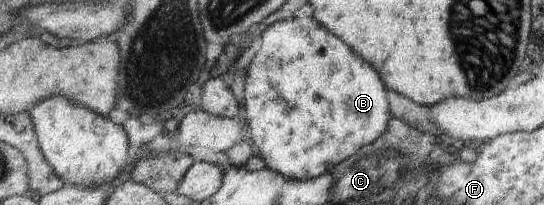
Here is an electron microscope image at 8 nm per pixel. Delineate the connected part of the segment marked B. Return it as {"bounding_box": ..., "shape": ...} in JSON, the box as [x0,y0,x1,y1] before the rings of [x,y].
{"bounding_box":[244,17,394,180],"shape":[[[314,17],[287,18],[265,29],[261,34],[261,47],[256,52],[247,69],[244,105],[250,128],[250,141],[260,151],[259,156],[265,161],[266,166],[279,172],[284,178],[288,178],[288,180],[306,180],[307,178],[319,176],[324,172],[334,170],[338,164],[342,164],[342,162],[354,156],[359,149],[369,145],[378,139],[379,136],[384,136],[386,130],[388,130],[388,124],[394,118],[394,113],[391,110],[391,102],[388,104],[388,98],[386,98],[386,88],[384,88],[380,76],[376,74],[376,70],[360,54],[356,54],[342,38],[334,36],[326,26],[322,26],[320,22],[316,22]]]}

